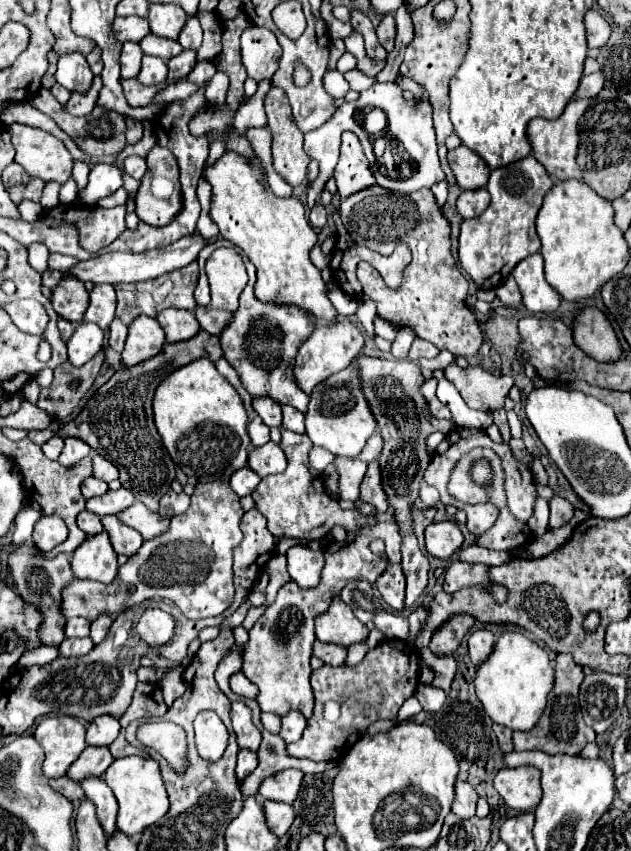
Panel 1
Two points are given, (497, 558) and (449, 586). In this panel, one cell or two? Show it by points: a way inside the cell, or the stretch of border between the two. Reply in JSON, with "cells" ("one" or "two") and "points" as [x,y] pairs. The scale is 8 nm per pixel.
{"cells":"two","points":[[457,556],[459,557],[459,560],[472,563],[481,563],[487,565],[488,567]]}

